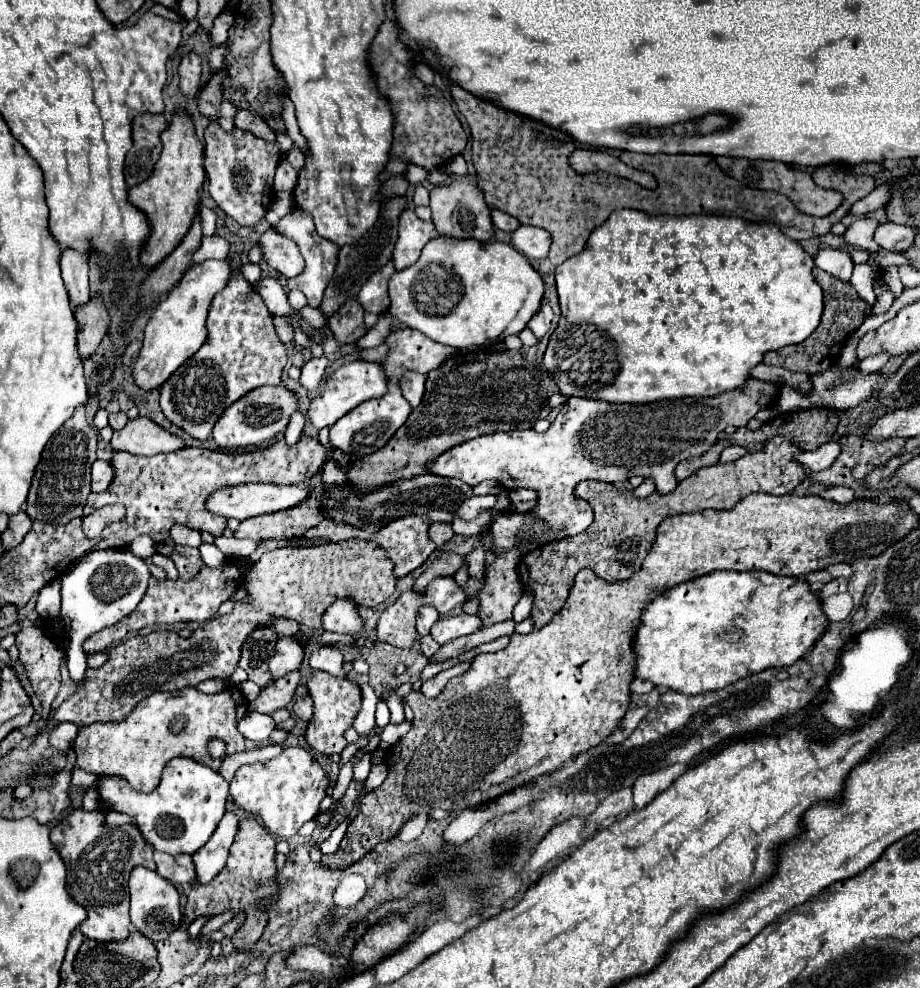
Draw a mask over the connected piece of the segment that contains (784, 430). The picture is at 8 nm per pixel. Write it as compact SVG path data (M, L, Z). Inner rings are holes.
M824 410L824 412L786 412L770 422L766 422L760 430L750 432L746 428L736 430L730 436L730 442L744 446L750 442L762 444L768 442L774 436L786 436L792 444L796 444L800 450L816 450L824 442L832 438L838 426L838 414Z

